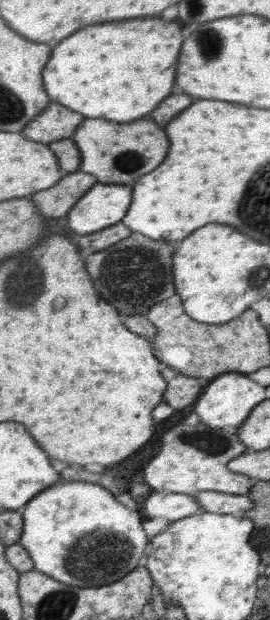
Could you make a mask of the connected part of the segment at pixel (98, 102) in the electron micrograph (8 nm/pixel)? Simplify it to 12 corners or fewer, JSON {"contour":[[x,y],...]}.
{"contour":[[89,26],[55,46],[51,100],[131,122],[173,92],[181,28]]}

